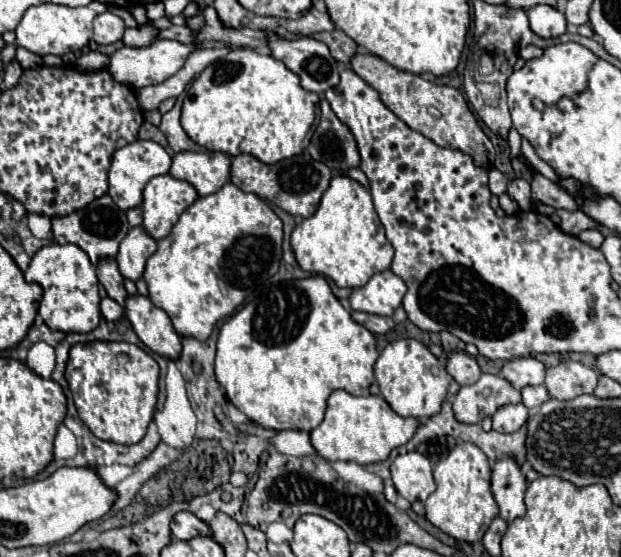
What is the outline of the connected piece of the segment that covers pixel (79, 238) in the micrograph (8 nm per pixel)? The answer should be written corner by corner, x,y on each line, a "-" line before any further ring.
102,195
100,199
92,201
86,209
80,209
76,213
70,213
68,217
54,217
52,219
52,233
54,241
64,245
72,243
78,245
82,251
88,253
90,261
98,265
100,259
114,259
118,253
118,245
128,233
130,225
126,221
126,213
116,207
116,203
110,199
110,195

